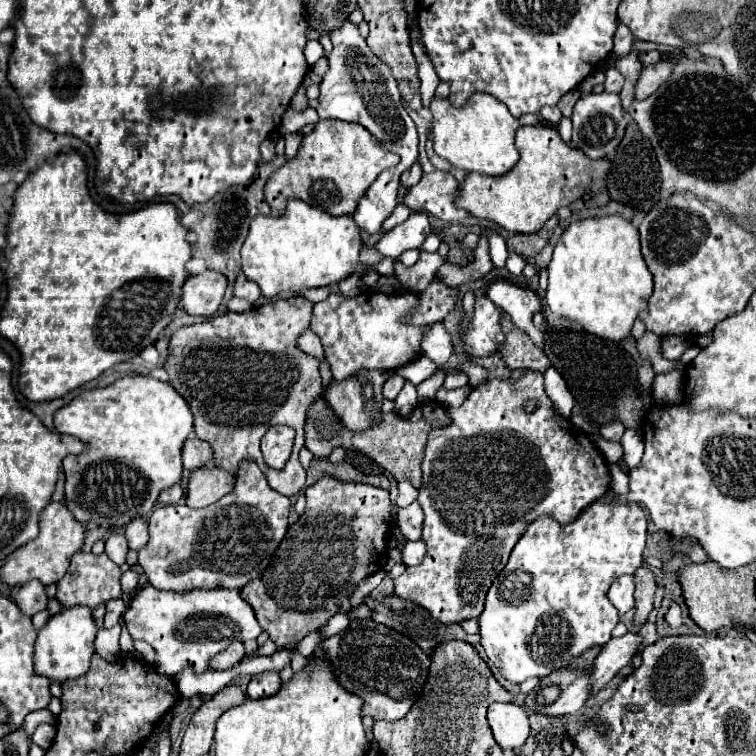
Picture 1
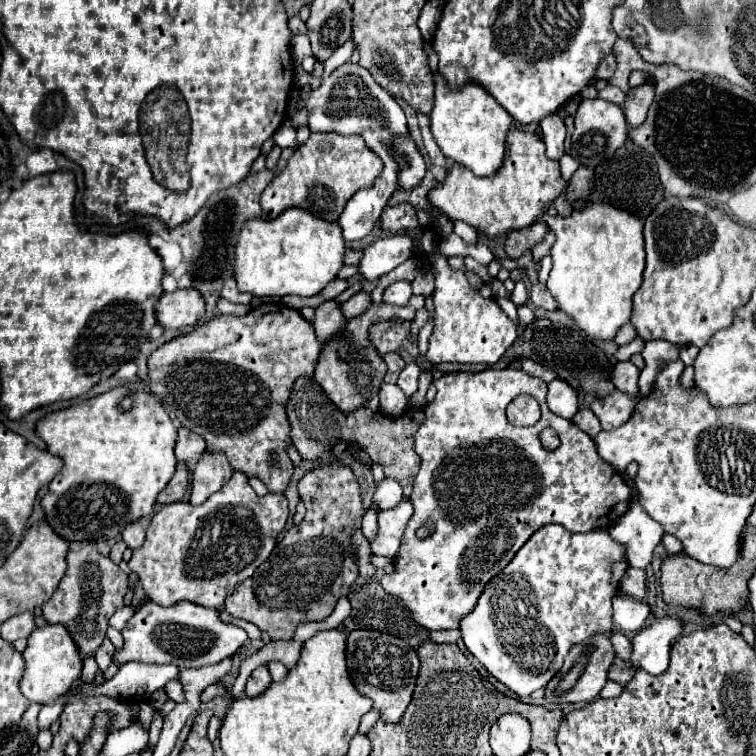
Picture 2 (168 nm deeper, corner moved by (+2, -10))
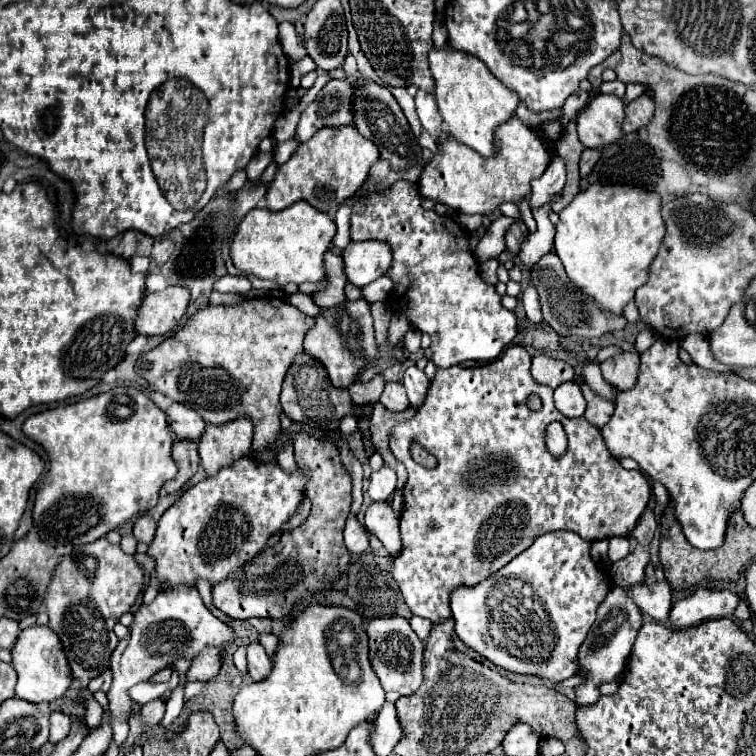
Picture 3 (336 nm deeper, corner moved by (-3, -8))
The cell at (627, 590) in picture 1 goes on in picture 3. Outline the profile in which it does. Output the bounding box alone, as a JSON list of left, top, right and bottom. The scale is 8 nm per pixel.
[629,582,673,622]

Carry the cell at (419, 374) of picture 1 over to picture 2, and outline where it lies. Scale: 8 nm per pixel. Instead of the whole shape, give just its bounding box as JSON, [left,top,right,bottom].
[380,368,630,630]

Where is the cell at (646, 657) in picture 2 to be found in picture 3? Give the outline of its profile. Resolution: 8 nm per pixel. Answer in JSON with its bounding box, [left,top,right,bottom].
[669,588,739,628]

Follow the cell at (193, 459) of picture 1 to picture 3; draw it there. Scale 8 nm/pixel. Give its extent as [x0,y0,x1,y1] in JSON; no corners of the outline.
[167,402,205,442]

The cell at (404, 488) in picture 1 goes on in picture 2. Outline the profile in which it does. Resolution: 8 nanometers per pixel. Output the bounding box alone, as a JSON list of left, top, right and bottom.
[374,478,404,510]

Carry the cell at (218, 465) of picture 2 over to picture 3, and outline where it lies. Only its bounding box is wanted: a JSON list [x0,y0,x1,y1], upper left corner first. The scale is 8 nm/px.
[199,416,253,476]

